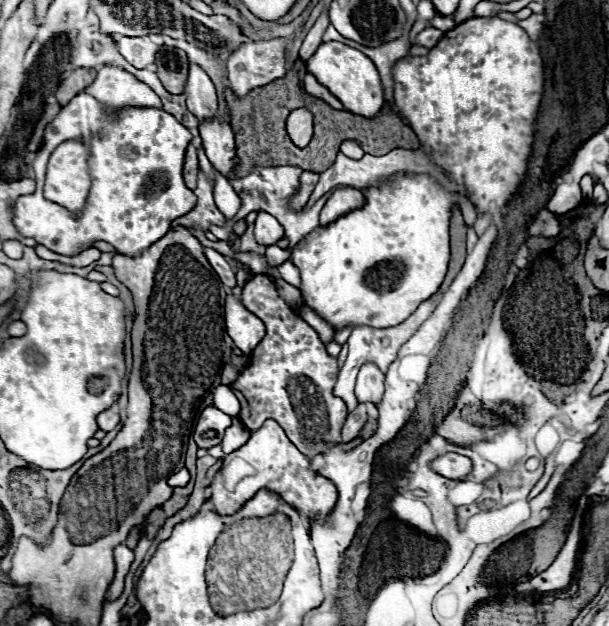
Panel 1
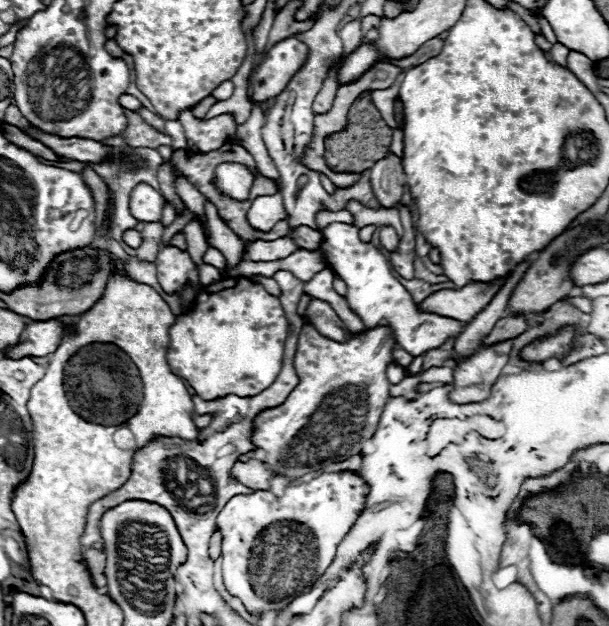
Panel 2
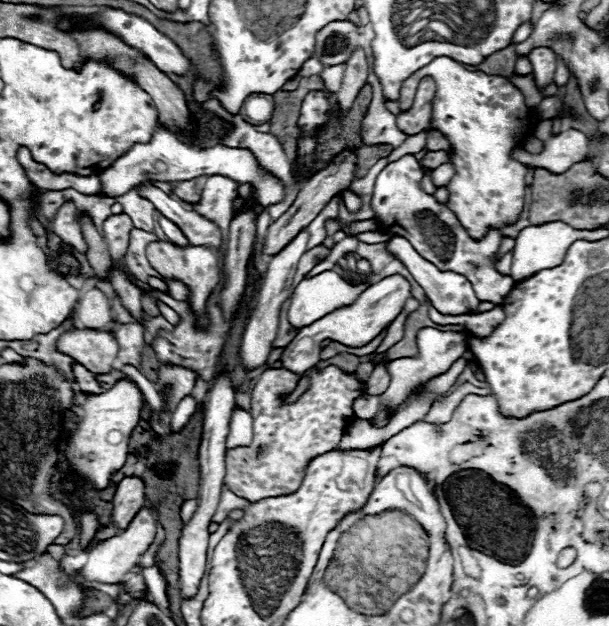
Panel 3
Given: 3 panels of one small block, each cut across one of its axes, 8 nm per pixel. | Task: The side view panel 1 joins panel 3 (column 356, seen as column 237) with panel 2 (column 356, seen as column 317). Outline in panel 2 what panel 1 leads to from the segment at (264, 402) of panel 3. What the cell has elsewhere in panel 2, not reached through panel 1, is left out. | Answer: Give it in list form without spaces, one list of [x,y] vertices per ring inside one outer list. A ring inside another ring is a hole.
[[[304,324],[294,354],[294,370],[300,378],[298,386],[290,392],[284,404],[266,408],[252,420],[252,444],[266,452],[264,464],[274,474],[286,478],[304,478],[310,472],[318,472],[330,464],[344,462],[346,458],[360,454],[364,440],[374,436],[384,404],[388,400],[390,382],[386,378],[386,368],[394,362],[394,348],[396,338],[390,326],[376,326],[360,334],[352,334],[348,342],[334,342],[322,336],[312,324]]]

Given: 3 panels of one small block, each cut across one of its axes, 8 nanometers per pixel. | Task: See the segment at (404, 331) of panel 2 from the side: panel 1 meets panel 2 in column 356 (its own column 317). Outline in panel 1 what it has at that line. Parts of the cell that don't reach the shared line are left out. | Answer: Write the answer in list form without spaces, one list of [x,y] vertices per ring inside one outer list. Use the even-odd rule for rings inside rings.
[[[394,176],[388,184],[378,188],[364,188],[366,204],[336,222],[328,224],[322,232],[318,228],[308,234],[308,242],[292,252],[292,262],[300,268],[302,284],[300,292],[304,304],[310,306],[320,318],[324,318],[334,330],[346,326],[372,326],[390,328],[404,322],[424,300],[428,300],[442,284],[448,258],[448,224],[450,206],[458,204],[460,192],[446,192],[428,176]]]

